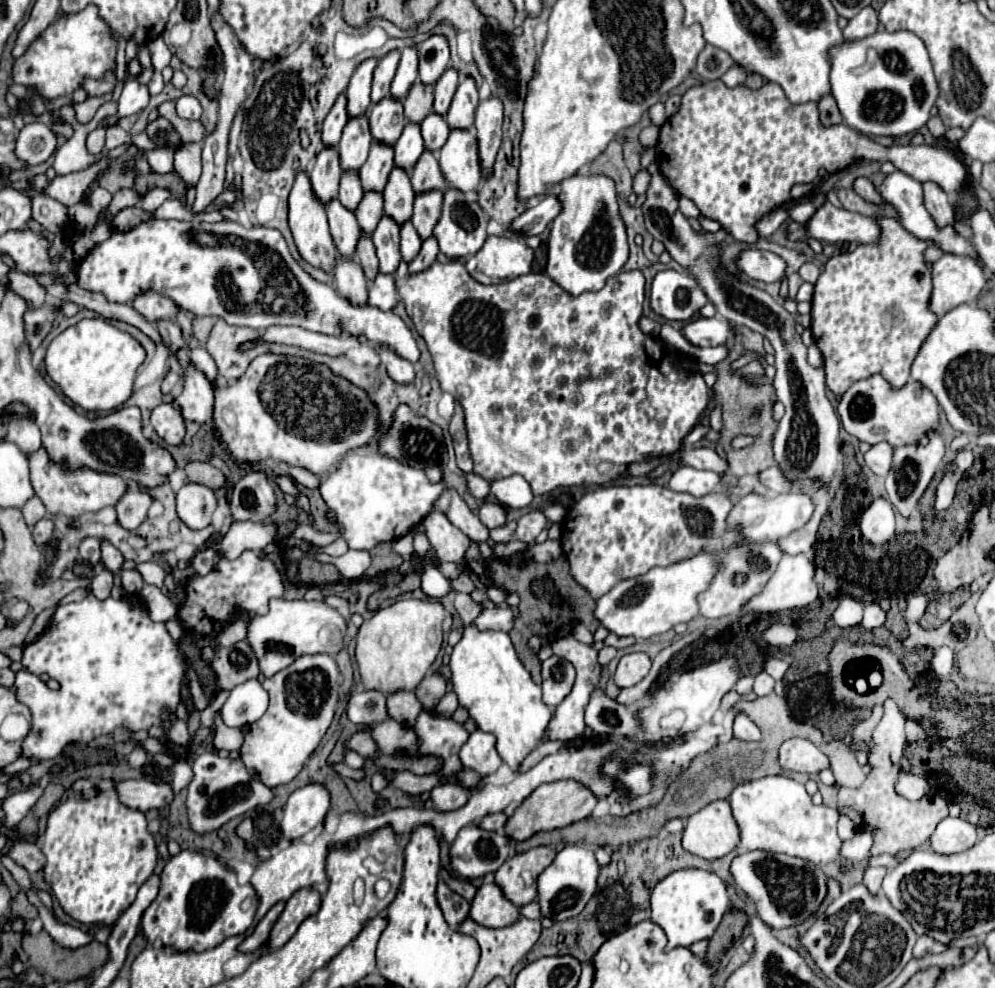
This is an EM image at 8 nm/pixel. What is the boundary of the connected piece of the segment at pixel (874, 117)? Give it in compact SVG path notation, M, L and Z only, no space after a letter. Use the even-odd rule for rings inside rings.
M877 30L875 34L863 40L851 40L851 42L843 40L841 44L831 46L829 58L831 58L831 94L837 100L839 112L847 126L851 126L857 132L863 132L869 138L877 138L877 136L913 134L927 124L931 110L935 106L939 88L933 76L927 48L923 46L923 40L919 36L907 30L897 30L897 32ZM867 48L875 50L875 56L871 60L867 58Z

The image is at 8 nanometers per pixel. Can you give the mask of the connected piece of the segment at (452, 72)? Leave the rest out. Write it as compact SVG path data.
M449 66L443 72L443 78L439 78L439 82L435 82L435 104L433 104L433 112L447 114L457 84L459 84L459 72L453 66Z

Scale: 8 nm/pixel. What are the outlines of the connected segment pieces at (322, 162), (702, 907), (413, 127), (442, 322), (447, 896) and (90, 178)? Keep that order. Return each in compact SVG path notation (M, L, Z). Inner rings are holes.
M327 146L327 150L321 150L317 154L317 162L309 178L313 184L313 192L321 202L329 202L331 198L337 196L341 164L339 164L339 152L333 146Z
M685 868L671 872L653 888L651 894L651 920L659 924L667 934L669 940L665 946L667 952L677 946L689 948L699 940L711 938L727 910L729 898L723 880L717 874L699 868Z
M407 122L399 140L395 142L395 166L411 170L419 160L419 154L423 154L423 150L425 146L421 136L421 126L417 122Z
M451 260L445 264L435 262L419 274L409 274L403 280L403 284L399 286L399 294L403 298L407 314L413 320L417 332L429 344L427 348L431 352L441 390L453 394L465 410L469 450L471 450L471 458L475 462L473 472L489 482L519 474L531 484L531 490L535 496L549 494L555 488L569 488L569 486L579 486L585 482L587 484L605 484L605 482L625 474L627 464L641 462L645 456L661 456L661 454L675 452L681 446L681 438L687 436L699 424L699 418L707 406L707 386L705 386L705 380L701 378L701 374L679 370L675 366L675 362L683 356L679 352L669 350L659 338L647 336L639 330L637 320L641 316L641 306L645 300L645 276L641 270L619 272L619 274L611 276L599 292L585 292L585 294L573 298L559 284L555 284L547 274L525 274L515 280L507 280L507 282L501 282L495 286L485 286L485 284L479 284L477 280L473 280L459 260ZM605 462L613 464L613 476L605 476L599 472L599 464L605 464Z
M441 880L437 884L437 902L439 902L439 908L441 908L443 918L445 918L447 924L459 924L459 922L463 922L463 918L469 912L469 902L463 896L455 894Z
M101 158L97 164L89 166L87 170L73 172L67 176L57 176L53 182L49 182L49 186L43 190L43 194L47 194L49 198L53 198L65 206L73 206L83 200L83 196L101 176L101 172L107 168L107 164L109 164L109 158Z

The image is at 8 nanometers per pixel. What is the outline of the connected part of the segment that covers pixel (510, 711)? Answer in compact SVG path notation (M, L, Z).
M465 626L461 642L453 648L449 668L453 674L453 692L459 696L459 704L463 708L467 708L469 716L475 720L479 730L495 734L495 738L497 738L495 746L497 746L501 760L507 762L511 766L511 770L517 770L521 760L539 744L539 740L551 720L551 710L541 700L541 688L531 680L531 674L519 662L509 634L501 632L501 630L479 632L473 626Z

